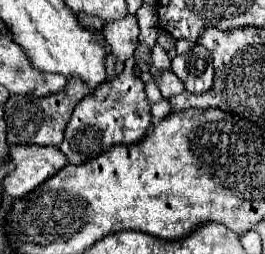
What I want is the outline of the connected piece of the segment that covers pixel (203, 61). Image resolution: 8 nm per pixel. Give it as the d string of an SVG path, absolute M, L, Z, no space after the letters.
M195 44L187 54L173 58L173 72L185 84L185 90L193 94L203 94L213 86L213 60L201 44Z

